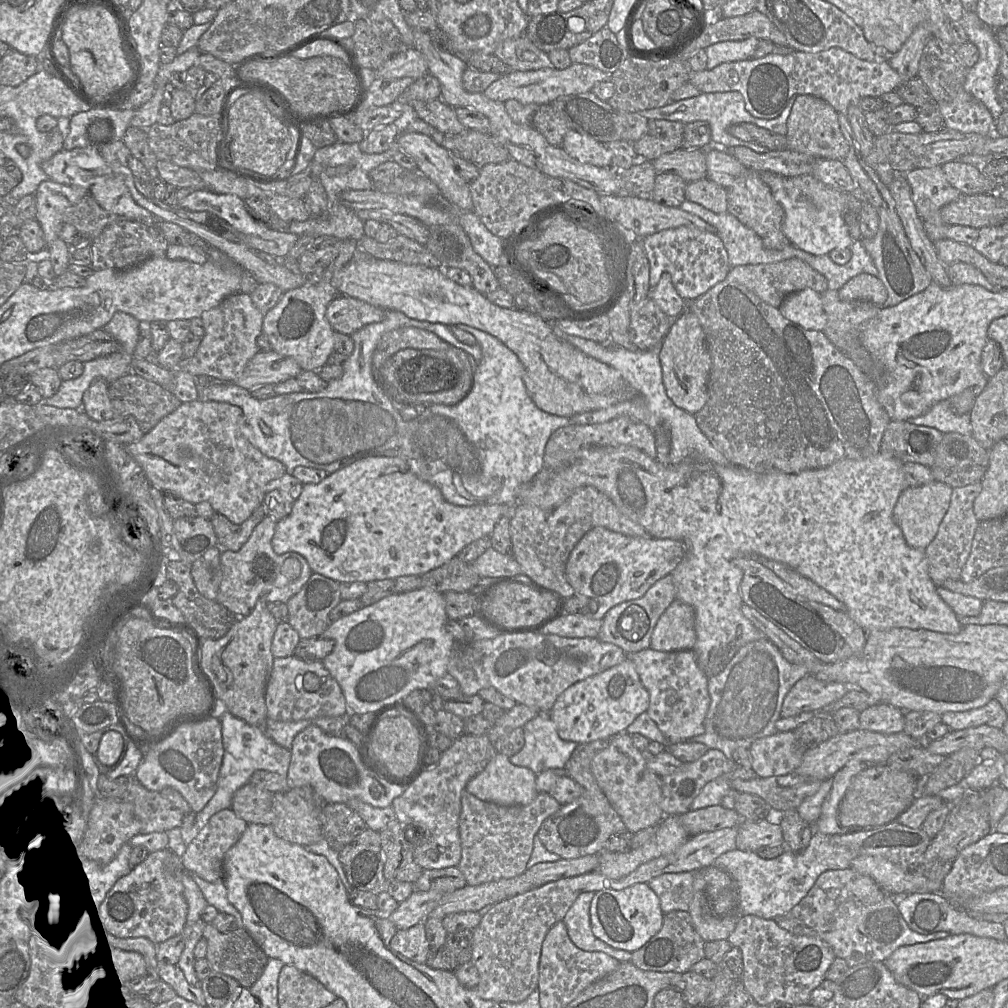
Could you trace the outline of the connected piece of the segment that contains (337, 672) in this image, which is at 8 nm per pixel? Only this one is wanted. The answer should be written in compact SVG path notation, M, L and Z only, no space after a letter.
M420 587L386 596L334 622L330 621L319 637L332 639L335 645L322 662L339 683L348 710L356 714L373 713L385 704L402 700L413 690L432 689L436 681L448 673L448 661L457 644L446 629L448 619L444 593Z

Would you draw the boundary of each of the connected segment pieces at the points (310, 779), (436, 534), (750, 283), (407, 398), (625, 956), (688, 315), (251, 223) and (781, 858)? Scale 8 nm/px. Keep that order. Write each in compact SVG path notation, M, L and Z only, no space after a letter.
M310 725L299 732L292 743L287 778L294 788L310 786L324 803L346 803L357 798L373 807L391 807L392 801L405 788L388 783L364 768L357 755L355 744L338 736L324 733Z
M364 457L351 464L328 474L317 484L304 484L300 496L293 502L291 513L279 520L271 541L276 554L296 552L308 562L313 572L322 574L340 583L362 581L365 583L396 579L404 575L423 575L451 560L465 546L484 536L490 536L497 521L504 516L511 517L514 512L513 504L476 504L472 506L459 506L449 503L442 495L440 489L422 479L412 472L408 464L398 457Z
M792 258L771 264L741 265L732 267L726 279L742 284L756 294L762 301L776 308L779 308L784 299L792 293L804 289L813 289L822 294L828 290L827 279L798 258Z
M453 345L445 350L406 348L387 359L375 371L375 379L394 402L455 405L470 391L475 368L473 356Z
M593 891L580 894L564 917L563 922L571 941L584 951L604 952L619 962L631 961L632 953L615 949L593 934L590 906L594 896Z
M685 309L674 320L662 340L659 358L662 367L662 380L668 397L676 406L695 415L708 400L708 382L712 359L704 330L693 312Z
M208 189L193 190L180 202L179 207L208 212L228 223L239 234L259 235L269 230L247 212L244 200L233 194L218 194Z
M813 831L808 846L802 852L786 849L776 858L764 859L755 852L736 848L721 854L713 861L713 865L727 872L735 882L739 897L738 918L755 915L775 919L798 904L824 871L851 868L856 856L853 849L833 843L831 835Z

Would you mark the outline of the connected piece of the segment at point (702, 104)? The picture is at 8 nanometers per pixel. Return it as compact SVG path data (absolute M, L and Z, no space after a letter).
M716 92L716 93L701 93L698 96L687 98L678 101L672 101L662 107L650 108L638 111L648 120L663 119L669 121L679 121L688 124L695 121L706 121L711 128L711 141L713 146L717 148L734 148L746 147L756 153L765 153L770 151L766 146L744 141L732 136L728 129L732 125L741 123L751 123L760 128L767 129L771 132L780 135L787 135L787 122L791 114L792 106L796 100L796 96L792 96L783 109L781 114L774 119L762 119L752 116L746 109L745 100L740 92Z

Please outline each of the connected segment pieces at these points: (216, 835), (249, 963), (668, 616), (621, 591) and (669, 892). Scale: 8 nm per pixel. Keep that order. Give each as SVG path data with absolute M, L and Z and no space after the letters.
M231 808L223 809L210 817L198 835L187 845L181 862L191 874L196 874L207 882L224 879L223 861L226 852L240 839L248 824L237 817Z
M206 923L203 937L207 941L206 959L213 971L234 978L246 988L250 988L263 974L269 957L244 928L220 932L212 923Z
M675 599L659 618L650 647L658 651L692 650L697 640L695 620L693 607Z
M595 527L576 544L566 564L566 577L575 593L588 599L586 614L603 620L614 606L646 594L659 579L671 574L686 554L680 540L632 537Z
M695 872L665 873L649 881L649 886L660 898L664 914L679 910L689 911L694 895Z

